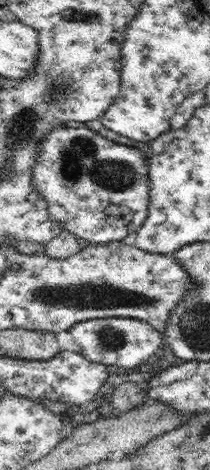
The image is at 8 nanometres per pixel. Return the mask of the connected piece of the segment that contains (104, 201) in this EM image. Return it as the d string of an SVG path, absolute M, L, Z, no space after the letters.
M60 125L40 139L38 153L33 168L33 187L48 202L51 219L63 225L65 231L88 243L107 244L126 241L128 235L141 229L147 219L150 185L149 167L140 149L108 140L86 126L70 128Z

